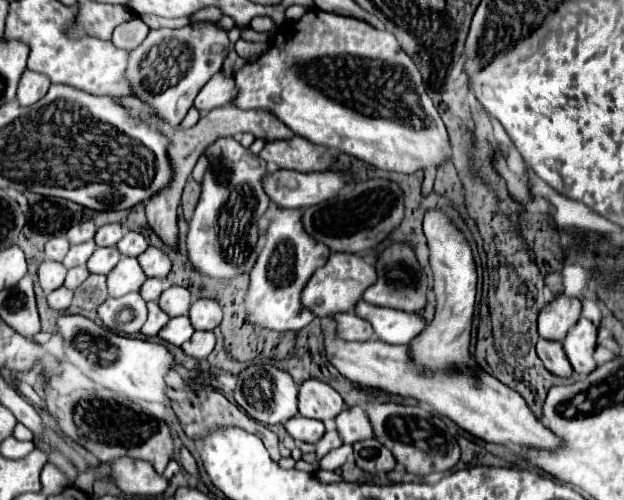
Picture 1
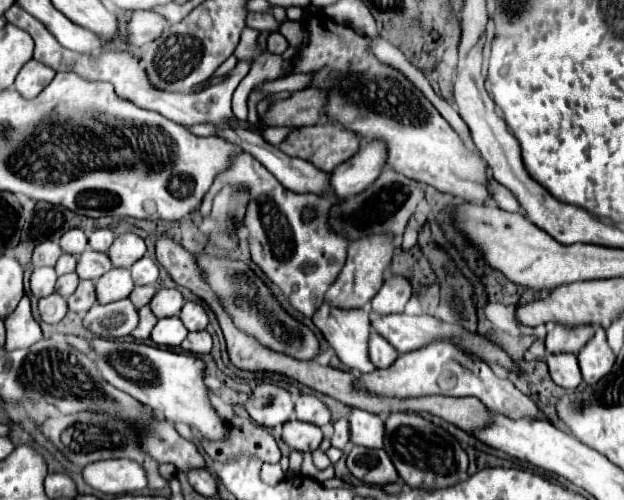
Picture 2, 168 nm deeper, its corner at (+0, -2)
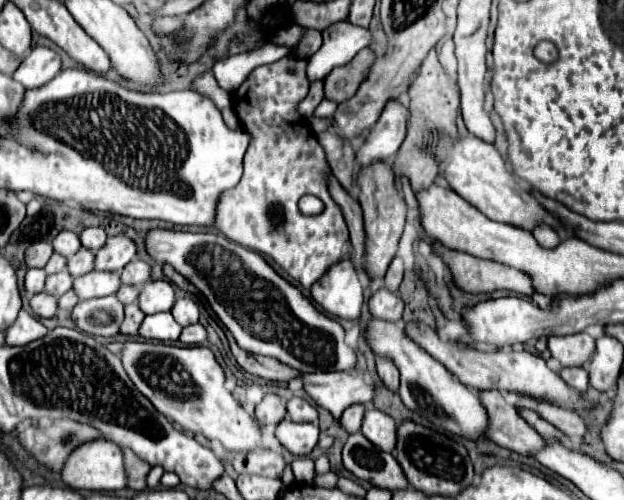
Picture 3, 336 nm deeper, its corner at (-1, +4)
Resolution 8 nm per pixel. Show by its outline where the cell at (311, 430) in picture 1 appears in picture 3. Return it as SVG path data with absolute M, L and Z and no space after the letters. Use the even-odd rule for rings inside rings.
M283 419L277 425L277 439L293 455L309 455L319 439L319 425Z

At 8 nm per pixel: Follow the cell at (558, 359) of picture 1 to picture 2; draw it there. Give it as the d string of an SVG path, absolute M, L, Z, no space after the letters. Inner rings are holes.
M570 353L548 355L546 363L550 367L550 375L556 385L560 385L564 389L576 389L582 383L580 367L578 367L574 355L570 355Z

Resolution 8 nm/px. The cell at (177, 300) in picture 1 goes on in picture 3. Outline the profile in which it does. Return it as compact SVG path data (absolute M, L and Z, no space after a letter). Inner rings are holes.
M151 281L141 289L139 295L139 307L143 313L159 313L159 311L171 311L175 303L175 289L169 281Z

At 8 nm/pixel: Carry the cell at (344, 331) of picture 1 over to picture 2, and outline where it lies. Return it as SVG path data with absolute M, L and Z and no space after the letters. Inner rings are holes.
M374 335L374 337L370 337L370 357L372 357L372 365L376 369L390 367L396 361L398 351L392 349L380 335Z

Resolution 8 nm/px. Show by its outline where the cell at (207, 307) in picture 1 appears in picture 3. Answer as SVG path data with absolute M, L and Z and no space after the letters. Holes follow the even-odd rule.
M189 297L177 299L175 305L173 305L173 309L171 309L171 313L173 313L175 321L177 321L179 325L183 325L183 327L193 325L193 323L199 321L199 307L197 307L197 303L195 303L193 299L189 299Z

